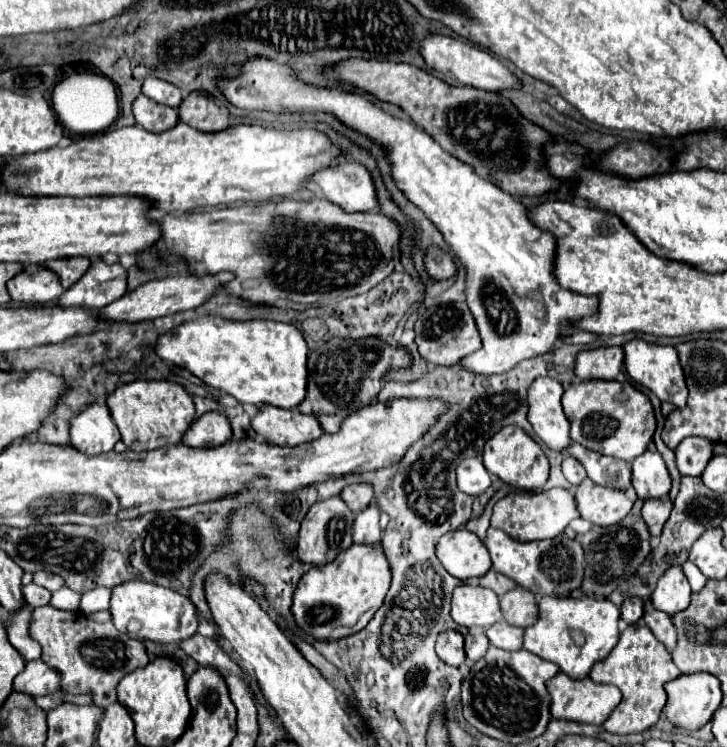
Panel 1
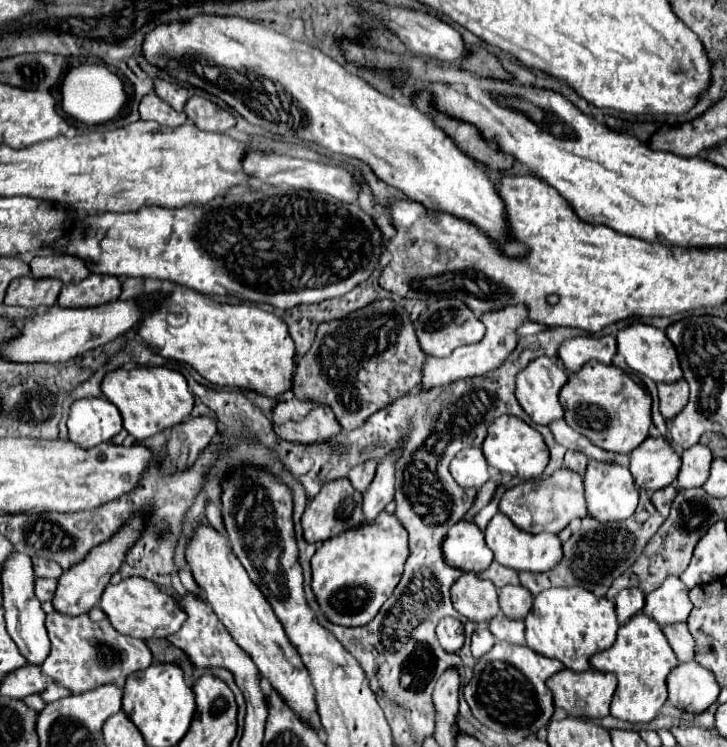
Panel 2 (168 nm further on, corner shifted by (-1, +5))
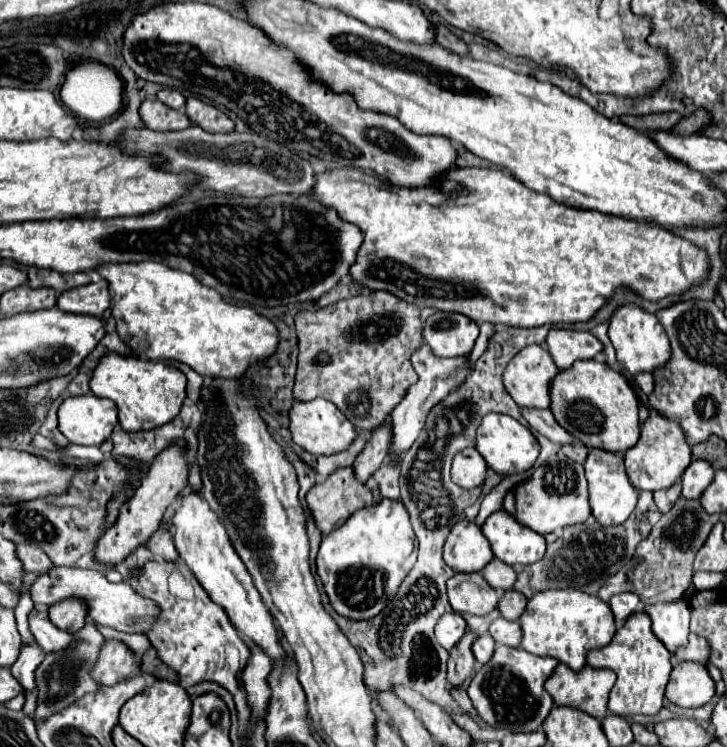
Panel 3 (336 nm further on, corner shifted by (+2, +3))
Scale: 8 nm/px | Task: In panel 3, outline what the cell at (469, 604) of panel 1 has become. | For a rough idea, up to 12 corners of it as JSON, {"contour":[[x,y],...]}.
{"contour":[[456,573],[448,599],[456,613],[488,615],[498,595],[480,573]]}

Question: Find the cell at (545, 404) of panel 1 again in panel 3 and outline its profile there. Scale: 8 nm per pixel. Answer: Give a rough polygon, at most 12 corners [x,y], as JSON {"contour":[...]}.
{"contour":[[524,347],[504,371],[522,409],[550,409],[550,353]]}

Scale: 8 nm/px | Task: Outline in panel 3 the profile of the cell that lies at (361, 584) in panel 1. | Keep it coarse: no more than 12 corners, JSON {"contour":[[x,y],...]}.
{"contour":[[382,499],[322,537],[338,615],[372,619],[416,563],[406,507]]}

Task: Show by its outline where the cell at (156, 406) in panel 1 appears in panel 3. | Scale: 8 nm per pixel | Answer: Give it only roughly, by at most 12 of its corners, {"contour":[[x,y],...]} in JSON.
{"contour":[[108,353],[90,389],[124,431],[178,417],[186,375]]}

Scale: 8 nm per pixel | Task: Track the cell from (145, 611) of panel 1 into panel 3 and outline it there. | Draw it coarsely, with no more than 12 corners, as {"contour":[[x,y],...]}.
{"contour":[[54,567],[30,585],[34,603],[88,601],[94,623],[122,633],[154,625],[158,605],[128,581]]}

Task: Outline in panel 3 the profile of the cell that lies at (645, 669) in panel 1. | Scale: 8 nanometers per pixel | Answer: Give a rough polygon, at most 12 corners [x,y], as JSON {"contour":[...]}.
{"contour":[[634,613],[610,645],[588,653],[618,679],[608,711],[656,715],[672,655]]}

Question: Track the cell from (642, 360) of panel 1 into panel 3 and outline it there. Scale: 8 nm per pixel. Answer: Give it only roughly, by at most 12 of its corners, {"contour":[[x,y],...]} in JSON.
{"contour":[[634,305],[608,329],[616,359],[632,375],[670,359],[668,337]]}

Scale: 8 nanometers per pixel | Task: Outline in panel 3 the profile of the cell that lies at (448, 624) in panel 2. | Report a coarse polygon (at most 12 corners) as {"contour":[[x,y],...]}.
{"contour":[[446,613],[436,625],[436,639],[452,649],[466,633],[458,613]]}

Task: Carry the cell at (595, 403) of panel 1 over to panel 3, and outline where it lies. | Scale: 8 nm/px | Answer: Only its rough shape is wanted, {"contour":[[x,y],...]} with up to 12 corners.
{"contour":[[594,359],[550,387],[556,421],[588,447],[640,439],[636,393]]}

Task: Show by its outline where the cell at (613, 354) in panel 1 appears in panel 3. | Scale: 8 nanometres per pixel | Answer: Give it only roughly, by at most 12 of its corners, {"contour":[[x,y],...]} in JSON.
{"contour":[[550,329],[546,343],[558,369],[604,349],[592,333]]}

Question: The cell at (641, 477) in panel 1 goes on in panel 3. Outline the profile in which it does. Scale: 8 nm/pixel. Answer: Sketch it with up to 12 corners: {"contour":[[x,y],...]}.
{"contour":[[650,415],[626,451],[636,489],[676,483],[692,453],[676,421]]}

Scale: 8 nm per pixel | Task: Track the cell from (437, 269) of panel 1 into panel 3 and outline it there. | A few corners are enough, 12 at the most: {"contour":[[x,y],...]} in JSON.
{"contour":[[358,169],[314,195],[364,233],[350,275],[476,323],[660,301],[708,253],[502,169],[466,191]]}

